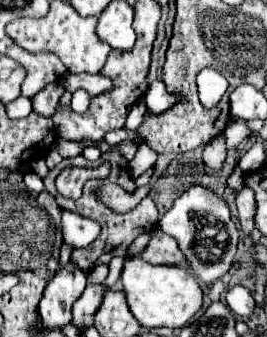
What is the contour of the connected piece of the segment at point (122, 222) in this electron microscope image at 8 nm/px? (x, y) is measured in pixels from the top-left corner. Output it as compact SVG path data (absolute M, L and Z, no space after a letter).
M84 192L82 198L78 198L78 200L66 200L66 198L60 196L60 194L54 196L54 198L56 198L56 202L58 202L64 210L70 210L70 212L74 212L74 214L86 212L86 214L80 214L80 216L92 218L92 220L96 220L96 222L102 226L100 236L98 236L88 248L72 250L72 260L74 260L74 264L78 264L78 268L80 268L82 272L90 272L90 270L92 270L94 266L98 266L100 262L102 262L102 264L108 264L116 254L128 256L130 244L132 244L140 234L150 232L150 228L154 228L154 226L158 224L158 218L160 218L156 204L154 204L152 198L148 198L148 196L146 196L134 210L130 210L130 212L126 212L126 214L116 214L114 210L110 210L108 206L104 206L104 204L96 198L94 192Z

